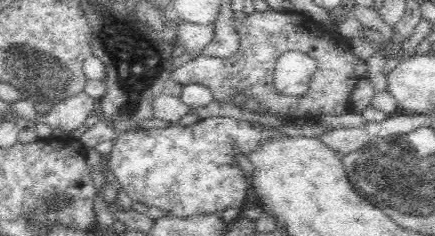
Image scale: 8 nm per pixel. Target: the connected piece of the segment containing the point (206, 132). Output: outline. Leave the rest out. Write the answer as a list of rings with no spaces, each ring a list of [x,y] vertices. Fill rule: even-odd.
[[[214,113],[190,126],[172,124],[165,128],[149,128],[147,125],[138,126],[134,130],[127,128],[123,132],[117,132],[117,136],[111,141],[108,168],[138,208],[151,208],[151,213],[157,211],[158,215],[162,215],[165,212],[182,219],[213,212],[222,213],[226,208],[240,207],[248,189],[248,180],[245,180],[244,171],[233,158],[232,147],[236,146],[241,152],[245,152],[245,148],[254,148],[258,138],[265,133],[274,132],[239,122],[235,118],[218,117]]]

